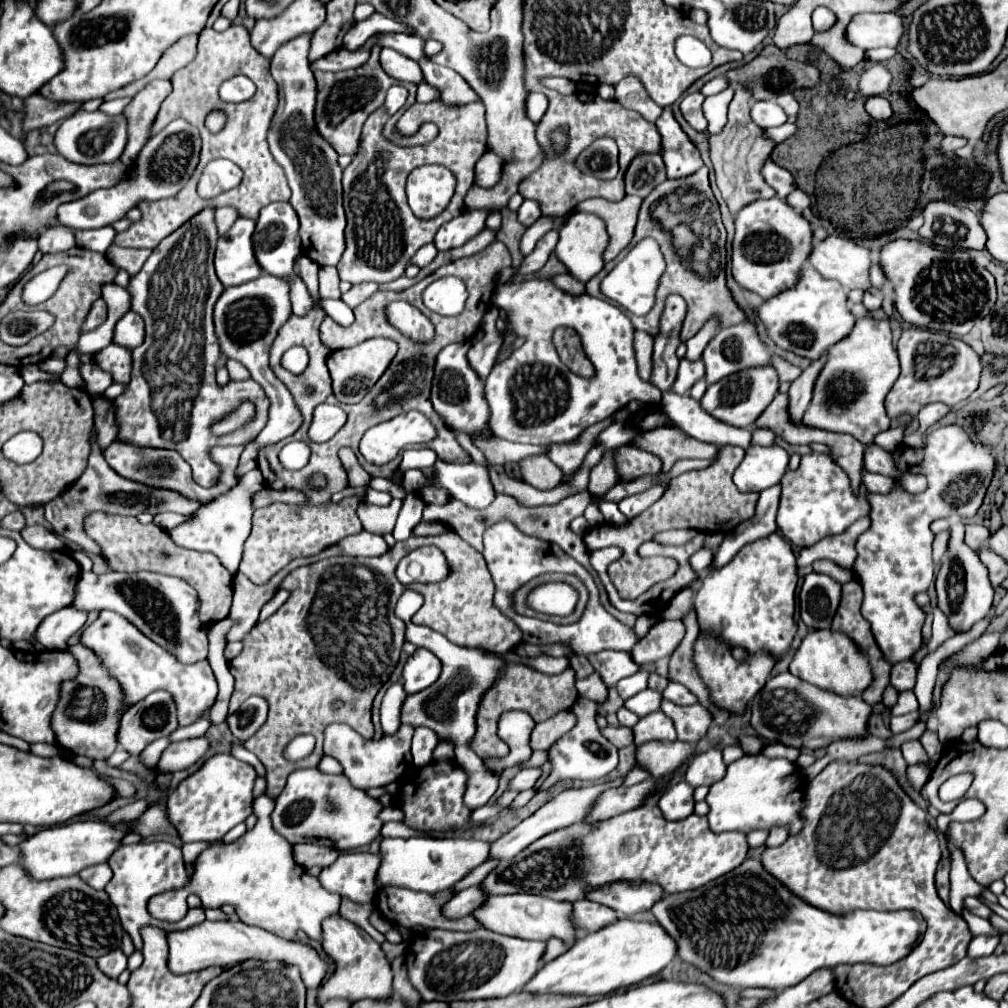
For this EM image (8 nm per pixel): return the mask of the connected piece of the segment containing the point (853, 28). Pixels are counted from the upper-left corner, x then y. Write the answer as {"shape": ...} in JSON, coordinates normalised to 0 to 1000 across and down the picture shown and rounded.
{"shape":[[[854,13],[840,29],[840,39],[856,49],[890,47],[896,37],[896,19],[890,13]]]}

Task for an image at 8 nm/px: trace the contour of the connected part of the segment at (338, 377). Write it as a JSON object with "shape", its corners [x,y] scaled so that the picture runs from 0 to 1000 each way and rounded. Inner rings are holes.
{"shape":[[[368,336],[368,338],[360,338],[352,344],[326,350],[324,364],[328,368],[330,388],[332,388],[332,394],[336,396],[336,400],[356,400],[368,388],[368,384],[376,378],[376,374],[382,370],[382,366],[388,362],[392,352],[394,352],[394,340],[388,336]]]}

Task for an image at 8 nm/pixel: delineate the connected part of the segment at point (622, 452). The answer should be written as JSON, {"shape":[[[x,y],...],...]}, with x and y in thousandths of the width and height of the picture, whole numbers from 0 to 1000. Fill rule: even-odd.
{"shape":[[[616,443],[614,445],[614,469],[616,475],[630,475],[642,469],[652,469],[656,465],[654,455],[648,451],[638,449],[630,443]]]}

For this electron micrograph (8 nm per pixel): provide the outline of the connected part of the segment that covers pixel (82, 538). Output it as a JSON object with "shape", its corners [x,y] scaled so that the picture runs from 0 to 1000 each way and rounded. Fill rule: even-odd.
{"shape":[[[92,424],[90,436],[88,436],[90,449],[88,449],[86,463],[84,463],[82,471],[74,479],[70,479],[63,489],[59,489],[55,495],[45,499],[45,515],[51,519],[51,523],[55,525],[57,531],[76,539],[86,549],[102,551],[98,541],[84,529],[84,515],[94,507],[100,507],[106,511],[132,511],[134,513],[138,509],[156,511],[162,507],[189,511],[197,505],[197,503],[193,503],[193,497],[186,497],[184,493],[178,493],[178,489],[166,489],[166,485],[146,485],[144,481],[134,481],[134,477],[126,477],[124,473],[118,473],[116,469],[112,469],[112,465],[104,459],[102,451],[98,449],[94,436],[96,436],[96,430]]]}

